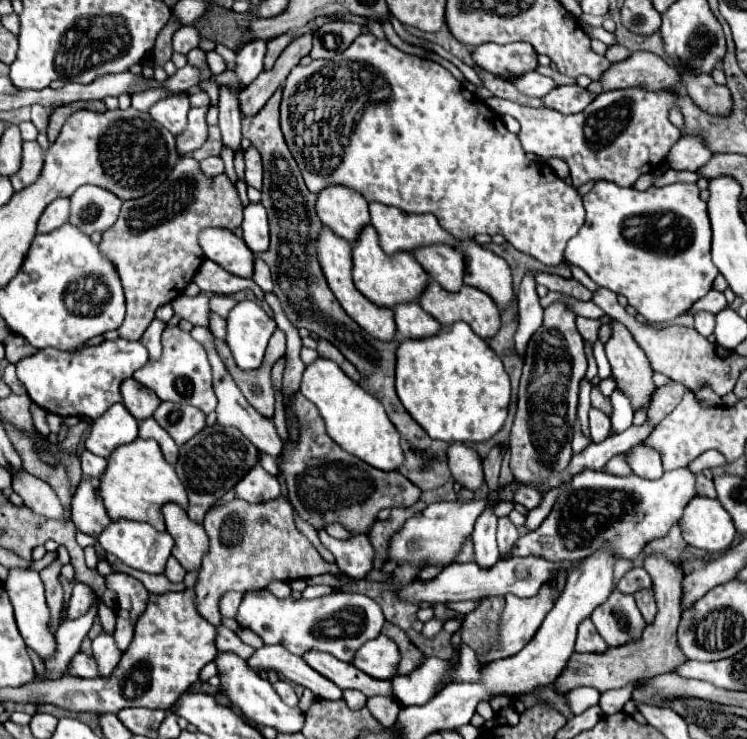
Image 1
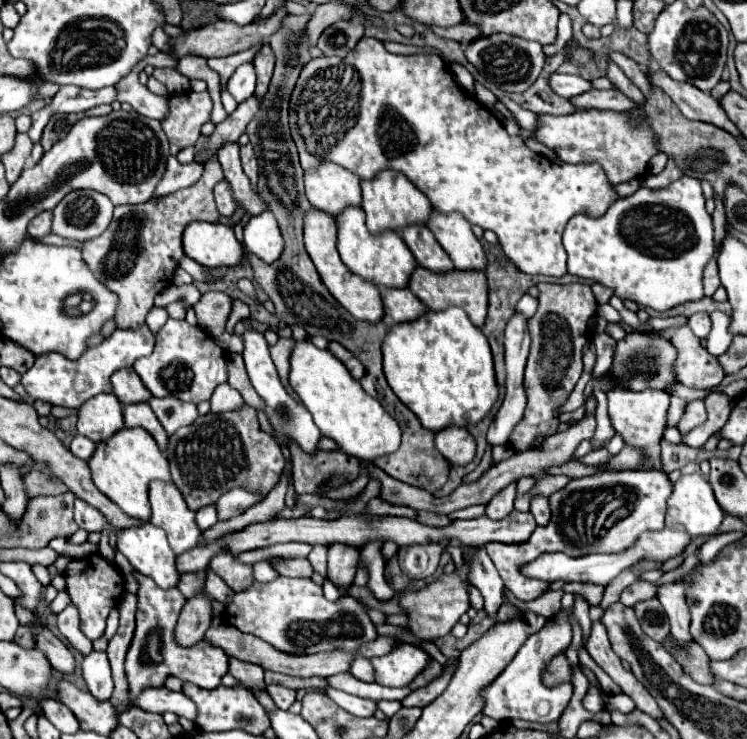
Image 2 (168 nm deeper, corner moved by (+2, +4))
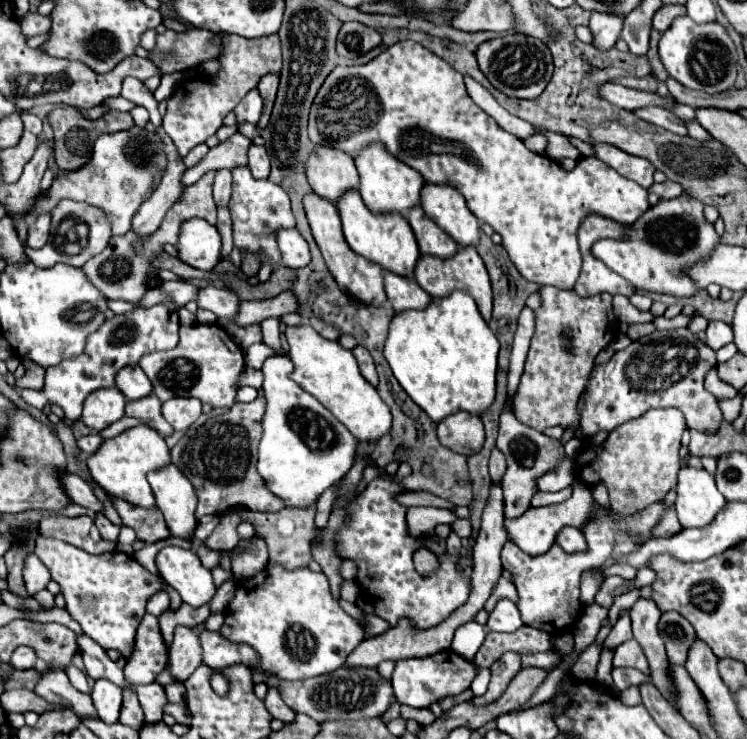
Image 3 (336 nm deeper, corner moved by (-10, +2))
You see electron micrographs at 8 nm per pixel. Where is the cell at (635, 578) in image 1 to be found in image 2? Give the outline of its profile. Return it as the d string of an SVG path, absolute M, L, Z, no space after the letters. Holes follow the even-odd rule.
M634 581L624 593L622 593L622 603L626 605L626 607L634 607L636 603L640 603L640 601L646 601L646 599L652 599L652 597L656 597L656 587L652 585L652 583L646 583L646 581Z

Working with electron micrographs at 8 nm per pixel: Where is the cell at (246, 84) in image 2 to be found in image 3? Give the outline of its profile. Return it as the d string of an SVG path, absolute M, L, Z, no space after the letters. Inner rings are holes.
M256 87L236 105L234 113L236 113L238 123L240 123L240 121L258 123L260 113L262 113L262 101L260 101L260 93L256 93Z

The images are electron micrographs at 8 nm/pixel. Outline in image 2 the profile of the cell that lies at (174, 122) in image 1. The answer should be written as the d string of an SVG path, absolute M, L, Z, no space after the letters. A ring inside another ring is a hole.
M120 79L116 99L120 103L130 103L140 115L150 119L164 119L164 113L168 113L168 97L158 97L148 91L138 79Z

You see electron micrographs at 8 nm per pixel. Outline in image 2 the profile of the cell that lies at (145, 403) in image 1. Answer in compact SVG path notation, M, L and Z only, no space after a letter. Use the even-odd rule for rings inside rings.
M118 369L110 381L112 381L112 391L122 405L144 403L144 401L150 401L152 397L134 369Z

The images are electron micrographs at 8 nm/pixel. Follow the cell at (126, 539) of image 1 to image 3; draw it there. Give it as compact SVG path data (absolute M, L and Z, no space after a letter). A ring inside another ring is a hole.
M176 545L160 549L156 555L156 567L158 575L180 593L184 603L192 607L210 603L216 593L210 571L202 567L192 549L182 549Z

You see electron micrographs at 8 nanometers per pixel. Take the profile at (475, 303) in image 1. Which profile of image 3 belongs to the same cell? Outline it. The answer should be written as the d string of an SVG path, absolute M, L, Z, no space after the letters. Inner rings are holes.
M474 247L470 249L458 249L458 253L454 257L450 257L448 261L440 261L436 257L420 257L416 271L414 271L414 279L416 283L432 297L432 299L442 299L448 297L454 291L466 291L468 295L474 297L478 311L482 313L484 321L490 321L492 317L492 287L490 287L490 277L486 271L486 265L482 261L482 257L478 255L478 251Z

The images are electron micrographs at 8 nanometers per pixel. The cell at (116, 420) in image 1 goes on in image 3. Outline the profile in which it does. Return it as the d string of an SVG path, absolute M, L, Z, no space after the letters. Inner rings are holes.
M116 387L98 389L86 397L80 419L90 429L102 431L110 423L124 417L124 407L126 407L126 399L122 397L122 393Z

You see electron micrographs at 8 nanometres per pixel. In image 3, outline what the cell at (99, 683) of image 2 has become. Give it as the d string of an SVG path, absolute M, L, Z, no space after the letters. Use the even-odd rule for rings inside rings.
M104 679L96 681L94 691L92 691L92 701L98 711L98 717L104 723L118 721L118 713L120 713L120 705L122 705L122 689L116 689L116 685L112 685L112 681L104 681Z

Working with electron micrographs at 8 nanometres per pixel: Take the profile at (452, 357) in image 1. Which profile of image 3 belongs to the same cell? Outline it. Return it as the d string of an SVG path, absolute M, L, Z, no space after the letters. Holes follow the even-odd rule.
M454 291L422 311L396 313L384 357L402 389L436 423L458 411L482 415L494 403L498 341L464 291Z

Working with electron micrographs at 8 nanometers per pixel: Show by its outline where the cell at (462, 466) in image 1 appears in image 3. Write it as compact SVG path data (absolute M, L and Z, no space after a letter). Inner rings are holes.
M454 413L438 423L438 439L444 447L460 455L476 455L484 445L484 427L480 417Z

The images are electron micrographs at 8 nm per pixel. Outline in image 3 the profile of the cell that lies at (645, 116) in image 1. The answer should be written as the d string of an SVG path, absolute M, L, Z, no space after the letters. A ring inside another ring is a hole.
M594 143L592 145L594 149L594 157L608 163L610 167L614 167L622 177L638 183L640 187L648 189L654 179L654 167L648 163L648 159L644 157L636 157L636 155L630 155L630 153L624 153L622 149L616 149L608 143Z

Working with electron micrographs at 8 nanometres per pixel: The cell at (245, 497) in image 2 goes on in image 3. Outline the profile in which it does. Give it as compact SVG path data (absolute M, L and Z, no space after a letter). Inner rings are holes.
M232 509L230 513L226 513L224 517L220 517L220 525L214 529L214 533L204 541L210 549L216 551L230 551L236 547L236 543L240 541L238 537L238 525L242 521L242 513L246 509Z

